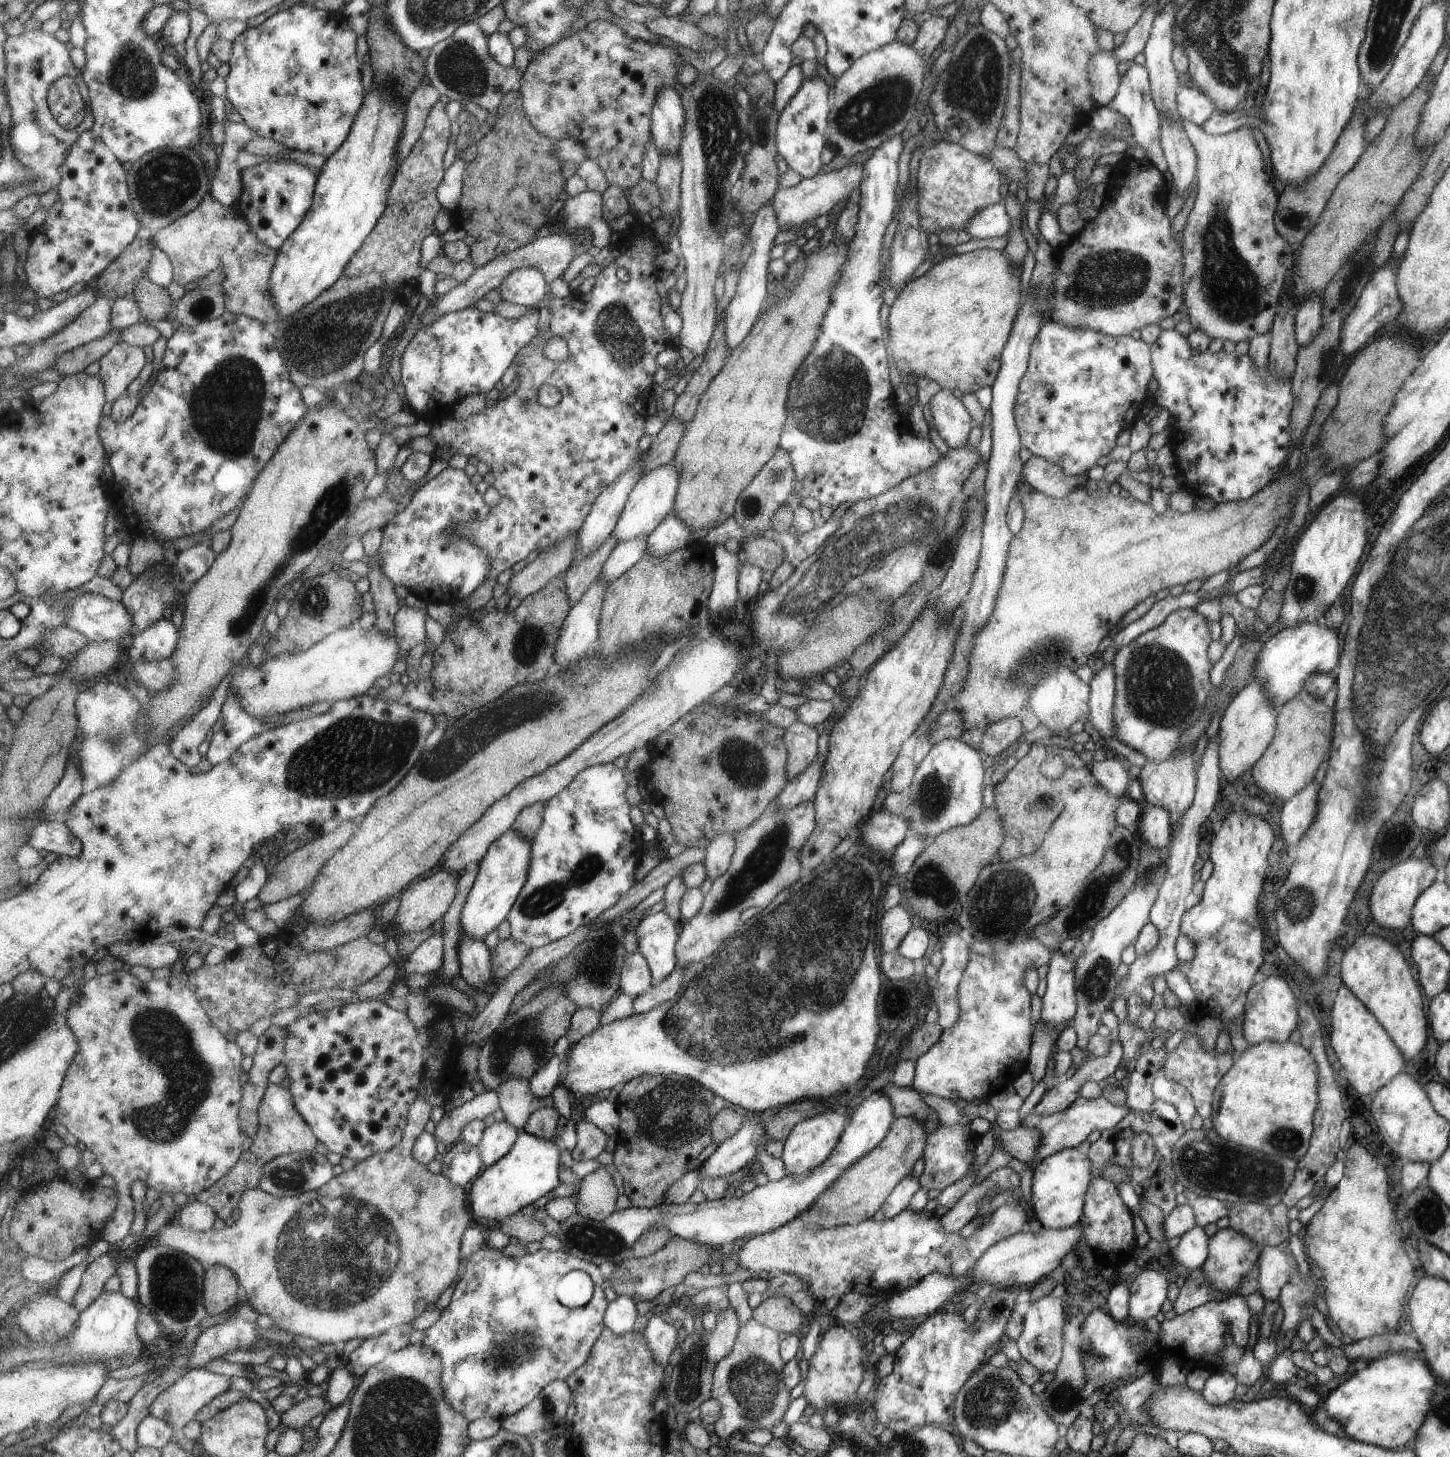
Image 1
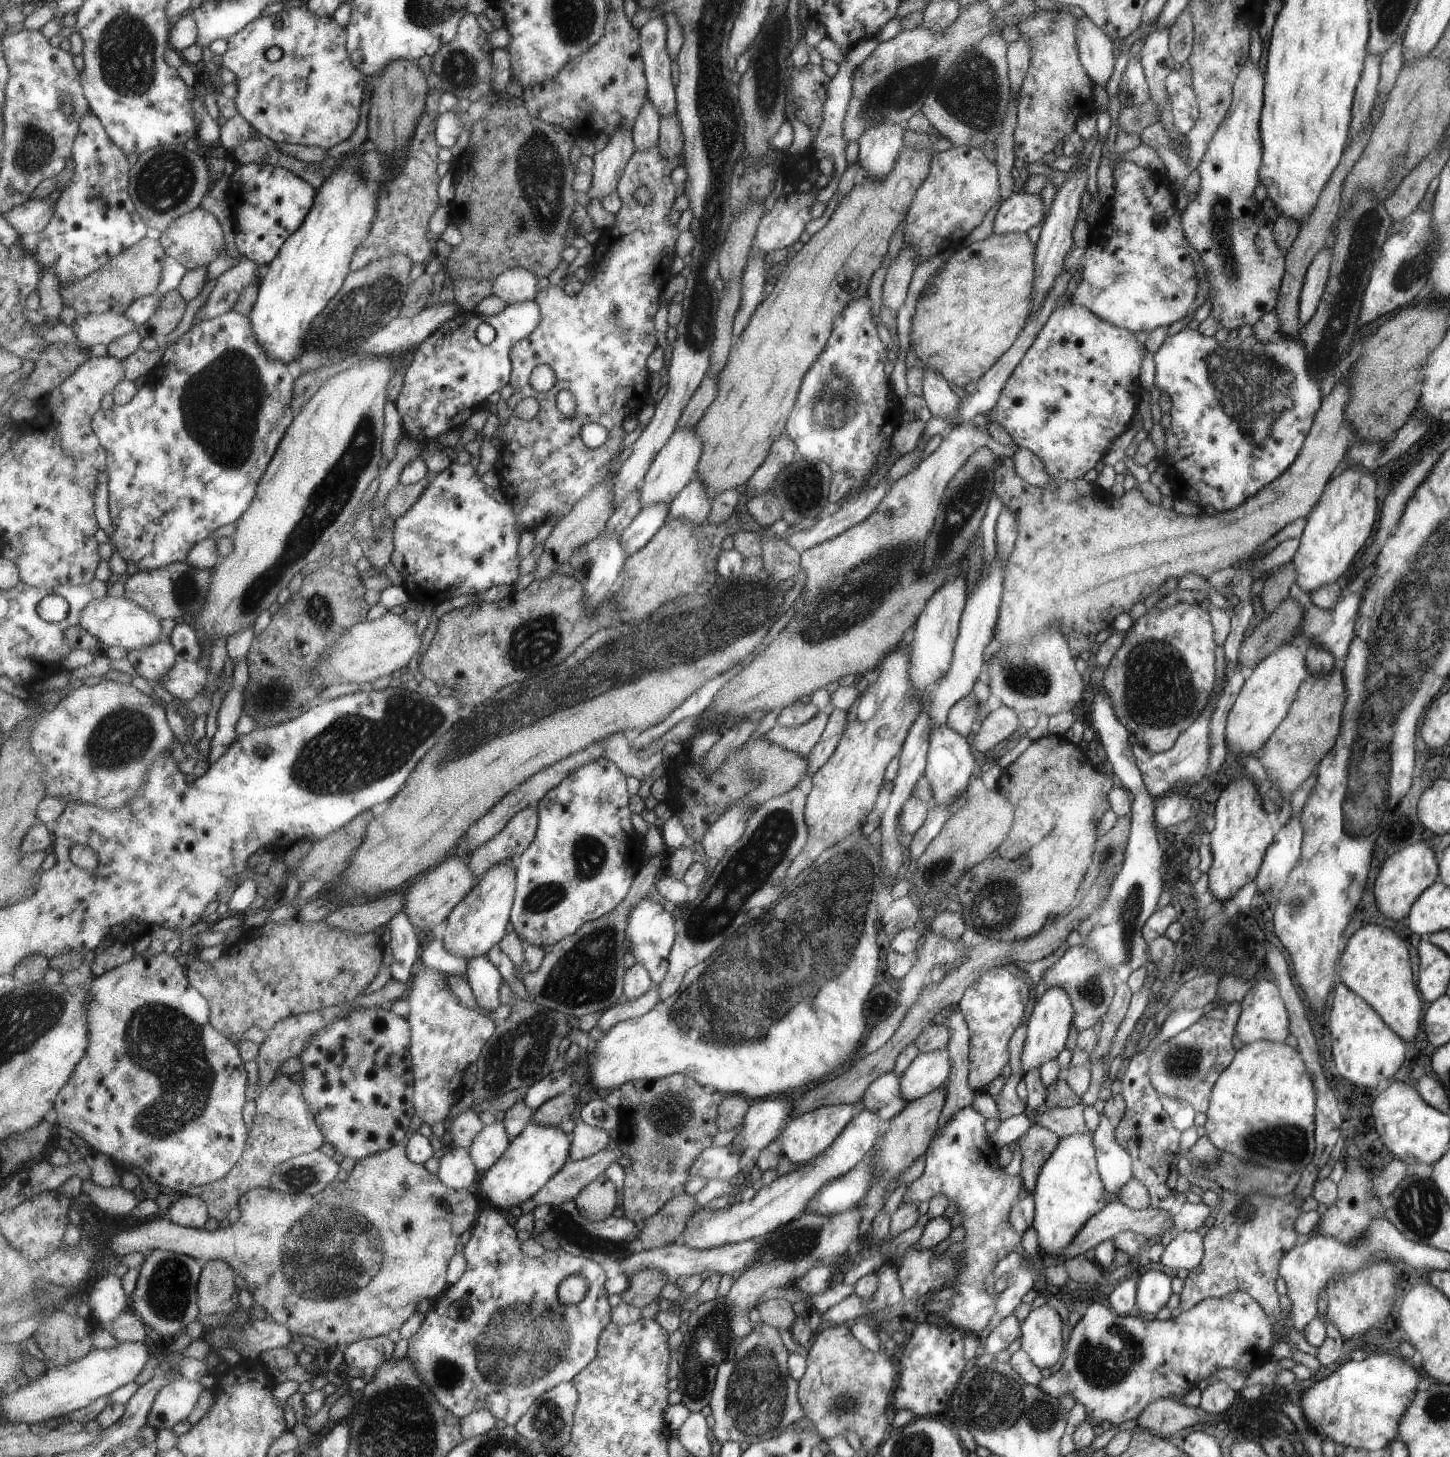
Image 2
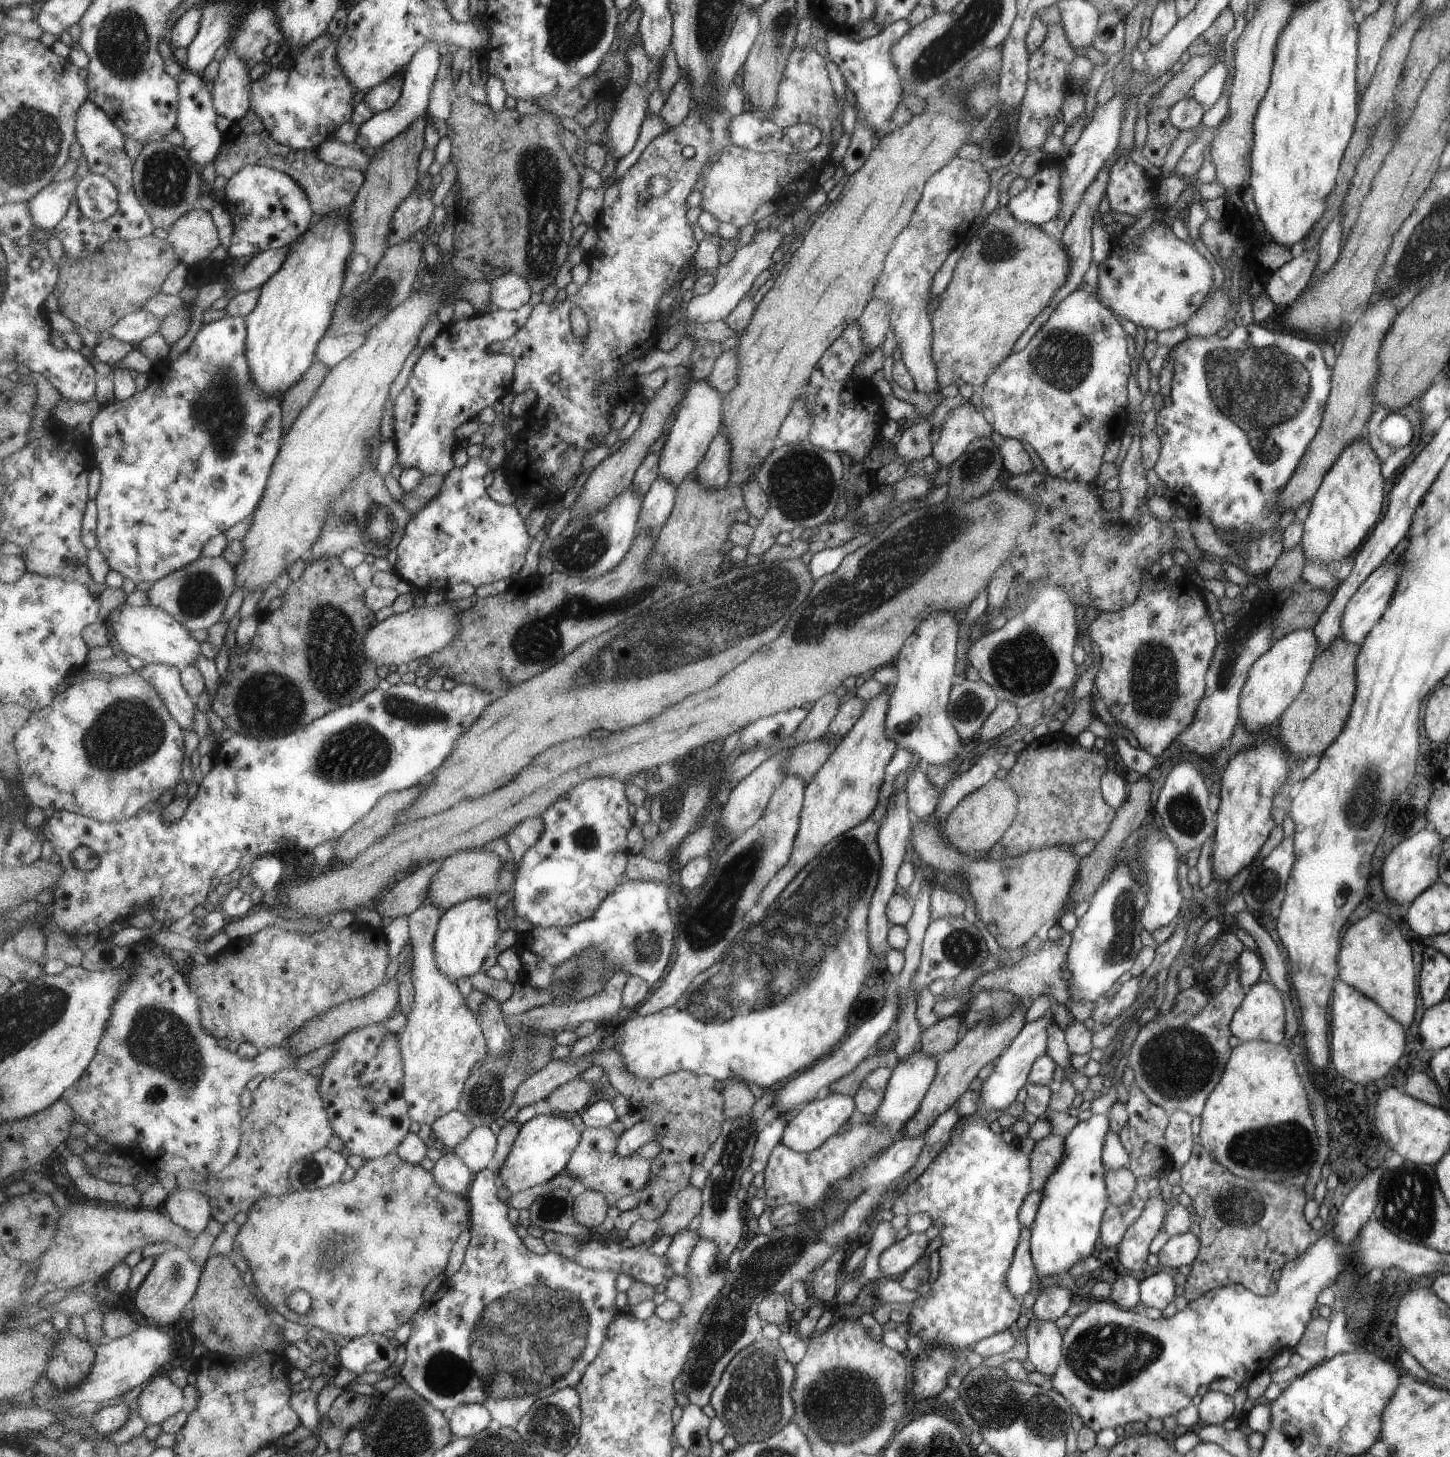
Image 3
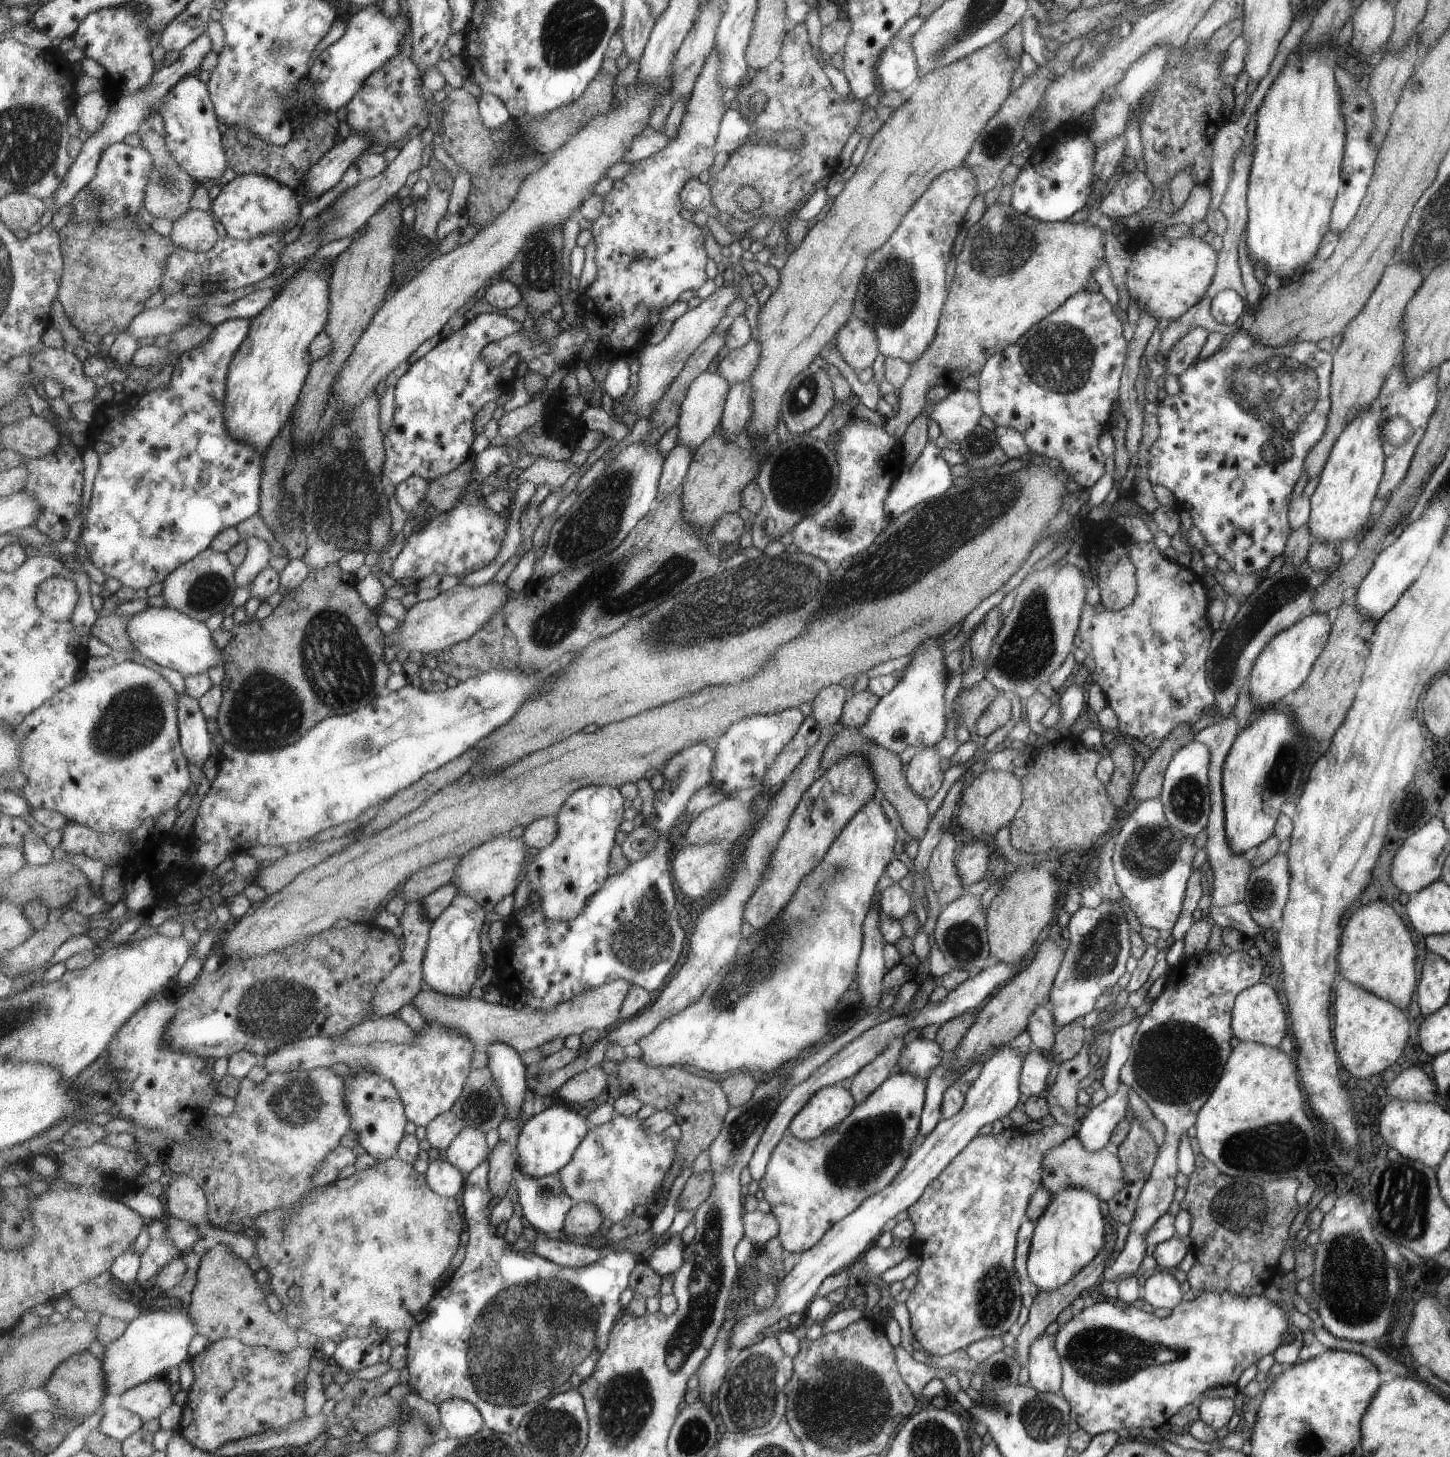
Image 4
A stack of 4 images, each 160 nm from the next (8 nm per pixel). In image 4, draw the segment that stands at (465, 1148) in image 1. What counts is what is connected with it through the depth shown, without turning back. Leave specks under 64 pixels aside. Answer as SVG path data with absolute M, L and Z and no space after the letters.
M442 1156L429 1163L425 1174L433 1192L441 1196L461 1197L467 1176L461 1173L457 1166L448 1162L446 1157Z

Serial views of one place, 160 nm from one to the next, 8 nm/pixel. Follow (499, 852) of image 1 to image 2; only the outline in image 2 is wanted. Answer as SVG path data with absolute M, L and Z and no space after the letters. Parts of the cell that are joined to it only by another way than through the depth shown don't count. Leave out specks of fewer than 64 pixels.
M505 859L492 866L471 892L452 910L444 931L444 945L458 957L471 960L473 957L486 955L495 944L500 944L507 934L512 908L516 898L517 863L511 866L514 859Z

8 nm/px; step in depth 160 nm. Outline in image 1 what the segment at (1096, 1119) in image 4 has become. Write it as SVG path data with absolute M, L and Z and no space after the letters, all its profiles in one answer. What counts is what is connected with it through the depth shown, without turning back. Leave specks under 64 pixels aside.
M1077 1148L1057 1150L1057 1152L1043 1158L1041 1162L1037 1162L1037 1165L1032 1168L1033 1181L1031 1182L1031 1201L1029 1205L1041 1227L1047 1228L1047 1230L1063 1230L1078 1223L1083 1215L1084 1201L1088 1185L1091 1183L1092 1170L1093 1162L1085 1154L1079 1153Z

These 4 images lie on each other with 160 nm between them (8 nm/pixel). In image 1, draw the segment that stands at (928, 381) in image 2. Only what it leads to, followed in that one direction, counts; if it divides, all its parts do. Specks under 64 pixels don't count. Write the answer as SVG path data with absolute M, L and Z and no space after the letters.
M939 388L927 405L935 430L947 447L963 446L971 430L971 418L961 400L955 398L951 390Z

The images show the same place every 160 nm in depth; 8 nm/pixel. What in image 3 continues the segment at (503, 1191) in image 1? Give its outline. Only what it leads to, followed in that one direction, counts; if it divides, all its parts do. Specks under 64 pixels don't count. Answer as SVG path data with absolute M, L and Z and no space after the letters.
M555 1112L550 1115L535 1115L521 1127L512 1151L500 1168L502 1186L513 1194L545 1184L555 1178L569 1164L586 1127L584 1122L575 1126L572 1121Z

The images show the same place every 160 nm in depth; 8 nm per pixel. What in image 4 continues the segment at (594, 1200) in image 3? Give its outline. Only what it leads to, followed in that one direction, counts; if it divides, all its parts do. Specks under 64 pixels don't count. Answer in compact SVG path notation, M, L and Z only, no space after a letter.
M579 1202L567 1214L562 1232L567 1239L573 1236L591 1237L592 1234L599 1231L603 1222L605 1222L605 1218L603 1218L601 1210L595 1204Z

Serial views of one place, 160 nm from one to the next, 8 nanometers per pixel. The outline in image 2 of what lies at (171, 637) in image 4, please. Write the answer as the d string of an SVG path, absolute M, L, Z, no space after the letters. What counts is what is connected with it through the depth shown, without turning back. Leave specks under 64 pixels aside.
M105 595L99 600L90 602L82 612L80 624L107 647L118 646L127 652L143 648L167 637L163 634L161 621L155 615L124 596Z

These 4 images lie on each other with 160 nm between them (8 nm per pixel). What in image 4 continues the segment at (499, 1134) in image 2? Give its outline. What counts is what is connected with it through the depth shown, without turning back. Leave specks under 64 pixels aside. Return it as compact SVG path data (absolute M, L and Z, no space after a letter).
M466 1127L443 1156L453 1166L457 1166L461 1173L469 1176L481 1162L485 1162L491 1156L485 1135L479 1128Z

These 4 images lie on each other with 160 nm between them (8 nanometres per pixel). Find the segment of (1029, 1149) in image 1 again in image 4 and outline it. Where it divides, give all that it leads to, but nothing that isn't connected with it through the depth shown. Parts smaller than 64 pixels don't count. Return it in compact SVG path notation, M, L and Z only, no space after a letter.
M1074 1135L1064 1143L1057 1144L1057 1147L1051 1148L1049 1152L1045 1152L1042 1164L1044 1172L1041 1187L1048 1189L1051 1194L1063 1188L1081 1188L1095 1194L1099 1200L1107 1201L1123 1186L1123 1170L1119 1166L1118 1157L1105 1148L1095 1151L1085 1150Z

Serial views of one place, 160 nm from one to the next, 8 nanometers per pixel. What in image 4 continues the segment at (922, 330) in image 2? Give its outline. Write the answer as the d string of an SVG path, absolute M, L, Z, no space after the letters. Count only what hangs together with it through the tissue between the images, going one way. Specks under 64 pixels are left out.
M994 203L964 231L954 260L956 264L951 271L949 293L936 335L921 356L915 362L909 362L909 377L896 391L899 396L897 414L883 423L883 430L893 438L900 438L913 418L922 412L929 390L939 384L952 389L959 387L960 381L981 371L989 356L1016 342L1033 324L1056 311L1072 295L1084 291L1088 279L1093 277L1093 269L1104 260L1103 232L1087 221L1073 224L1042 222L1016 212L1011 205Z

